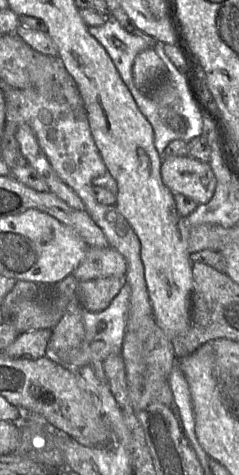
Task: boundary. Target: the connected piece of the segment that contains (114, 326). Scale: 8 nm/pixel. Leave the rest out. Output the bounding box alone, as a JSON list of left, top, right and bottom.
[45,282,130,383]

